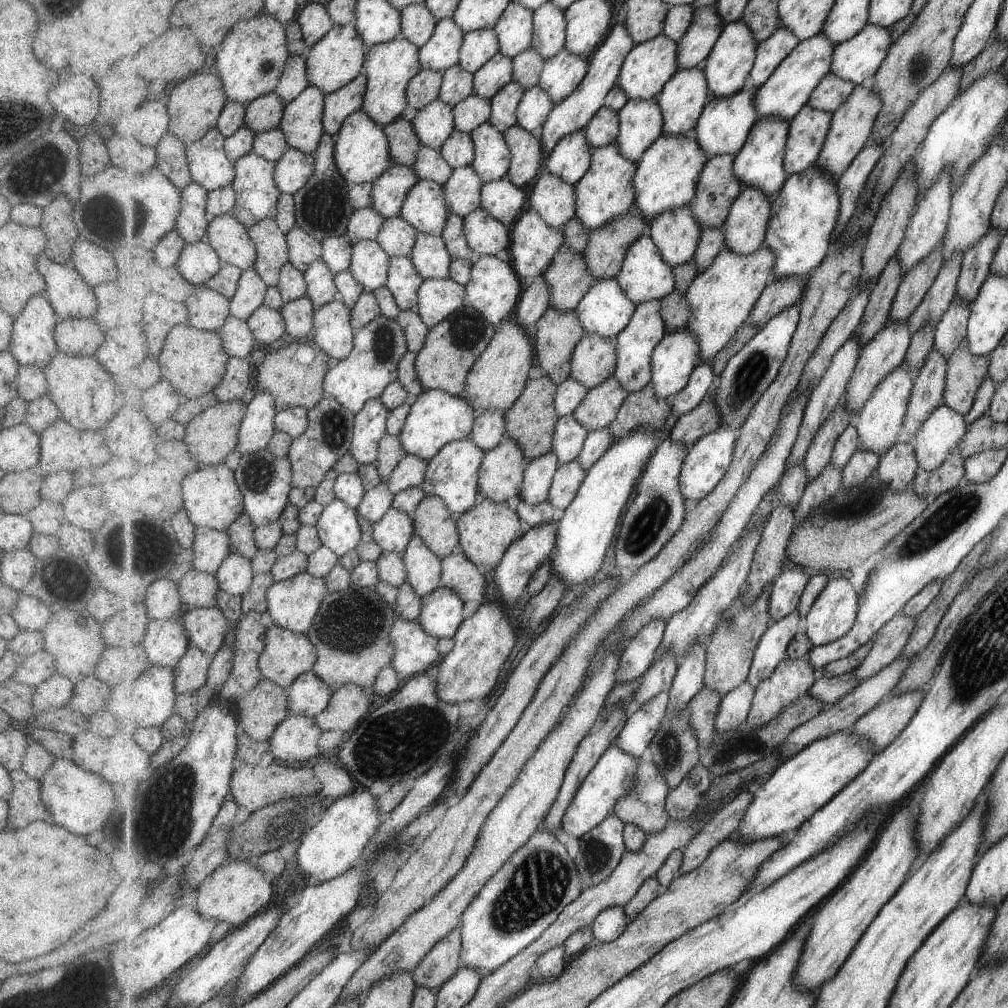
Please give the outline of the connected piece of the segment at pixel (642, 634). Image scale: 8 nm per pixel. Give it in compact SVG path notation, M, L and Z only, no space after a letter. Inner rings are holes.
M666 620L648 622L626 646L620 658L619 683L639 680L656 662L656 654L662 645Z

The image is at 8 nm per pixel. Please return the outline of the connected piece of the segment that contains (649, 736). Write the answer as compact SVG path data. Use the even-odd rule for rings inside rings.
M669 691L658 694L647 704L634 707L619 736L619 748L641 759L649 755L653 739L668 714Z

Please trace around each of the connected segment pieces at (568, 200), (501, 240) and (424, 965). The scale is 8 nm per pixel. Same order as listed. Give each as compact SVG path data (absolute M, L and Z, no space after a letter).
M543 171L531 188L531 210L541 214L545 222L554 229L563 230L577 215L576 185Z
M483 207L464 218L464 229L467 240L477 256L497 256L511 244L511 232L505 223L494 219Z
M455 929L435 945L414 972L419 987L431 989L437 996L442 986L462 968L462 929Z

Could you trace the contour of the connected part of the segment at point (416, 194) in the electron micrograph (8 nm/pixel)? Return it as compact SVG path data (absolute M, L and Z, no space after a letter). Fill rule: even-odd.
M427 180L420 181L409 191L405 199L401 215L407 222L410 222L420 233L429 233L432 235L442 235L448 225L448 218L452 216L449 208L444 185Z

